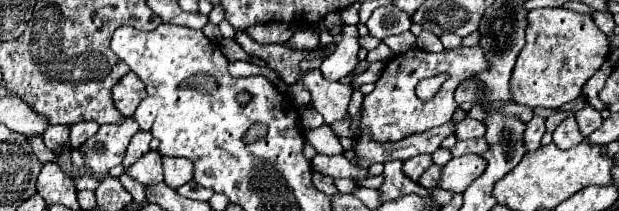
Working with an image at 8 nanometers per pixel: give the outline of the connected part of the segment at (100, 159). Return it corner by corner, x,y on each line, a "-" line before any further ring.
131,117
121,125
101,125
99,131
79,147
85,167
93,169
93,173
107,175
111,167
123,161
127,145
137,131
139,125

